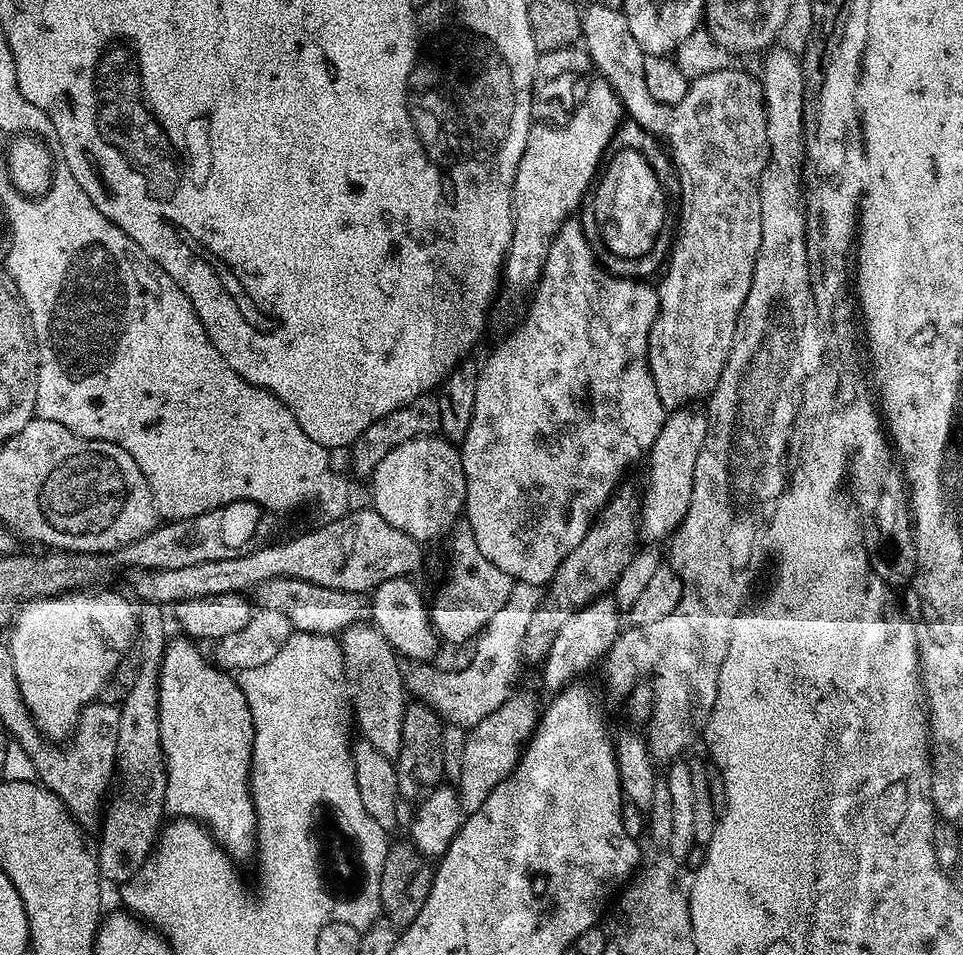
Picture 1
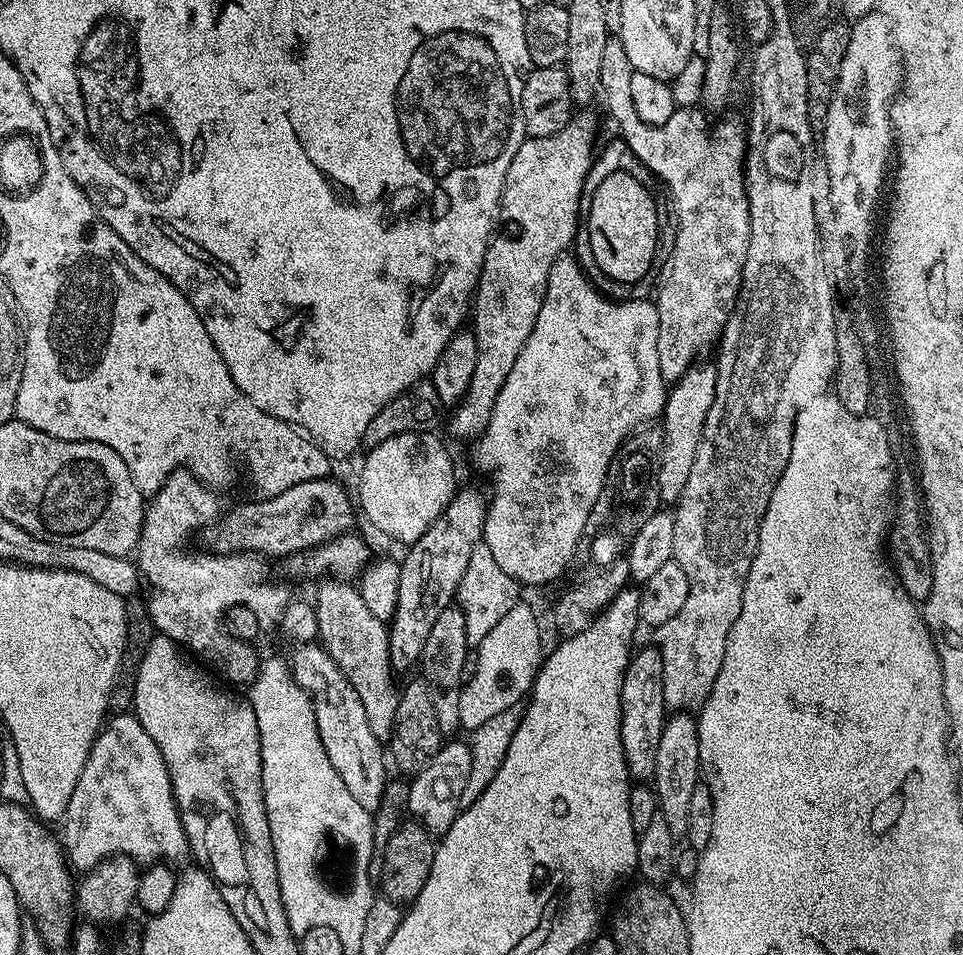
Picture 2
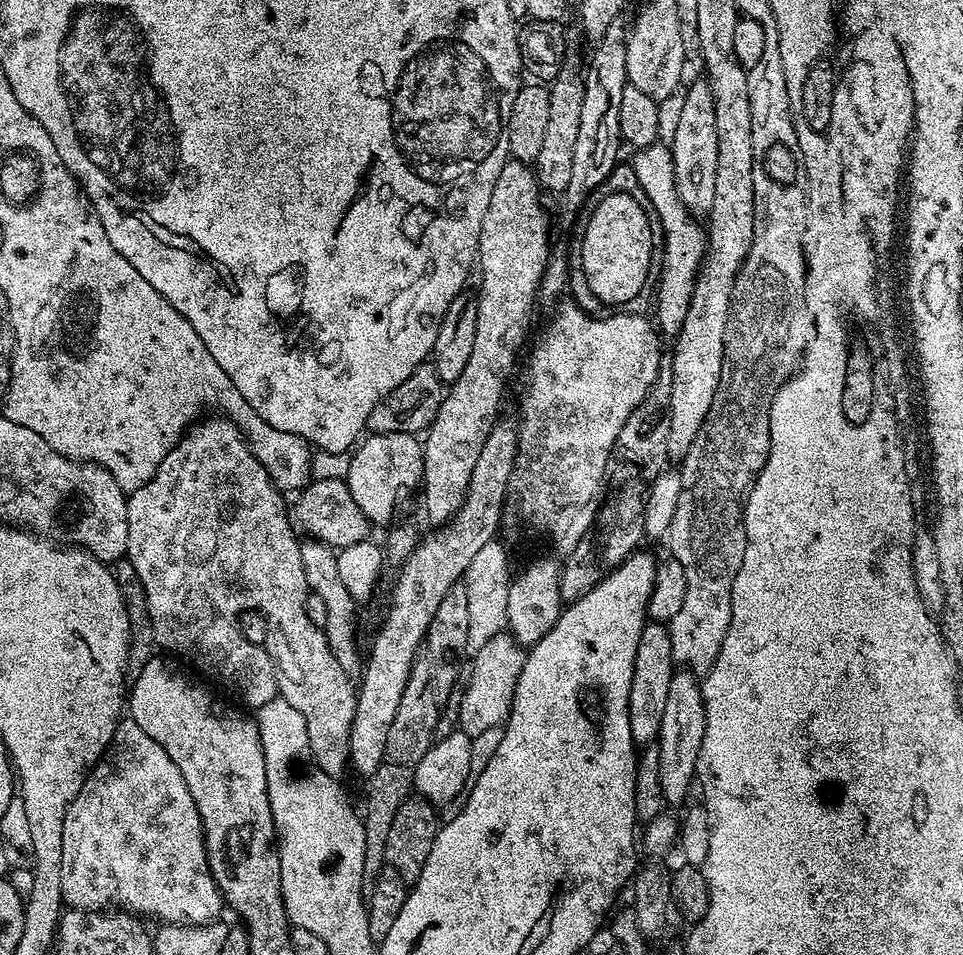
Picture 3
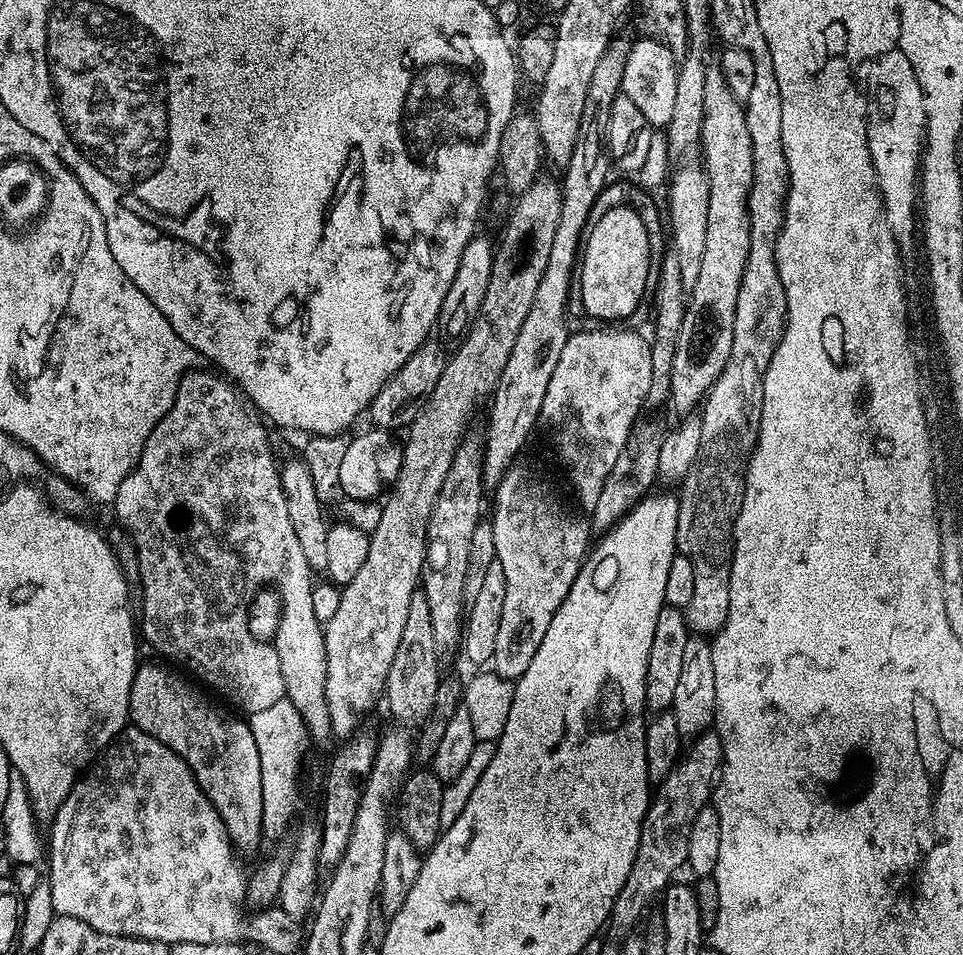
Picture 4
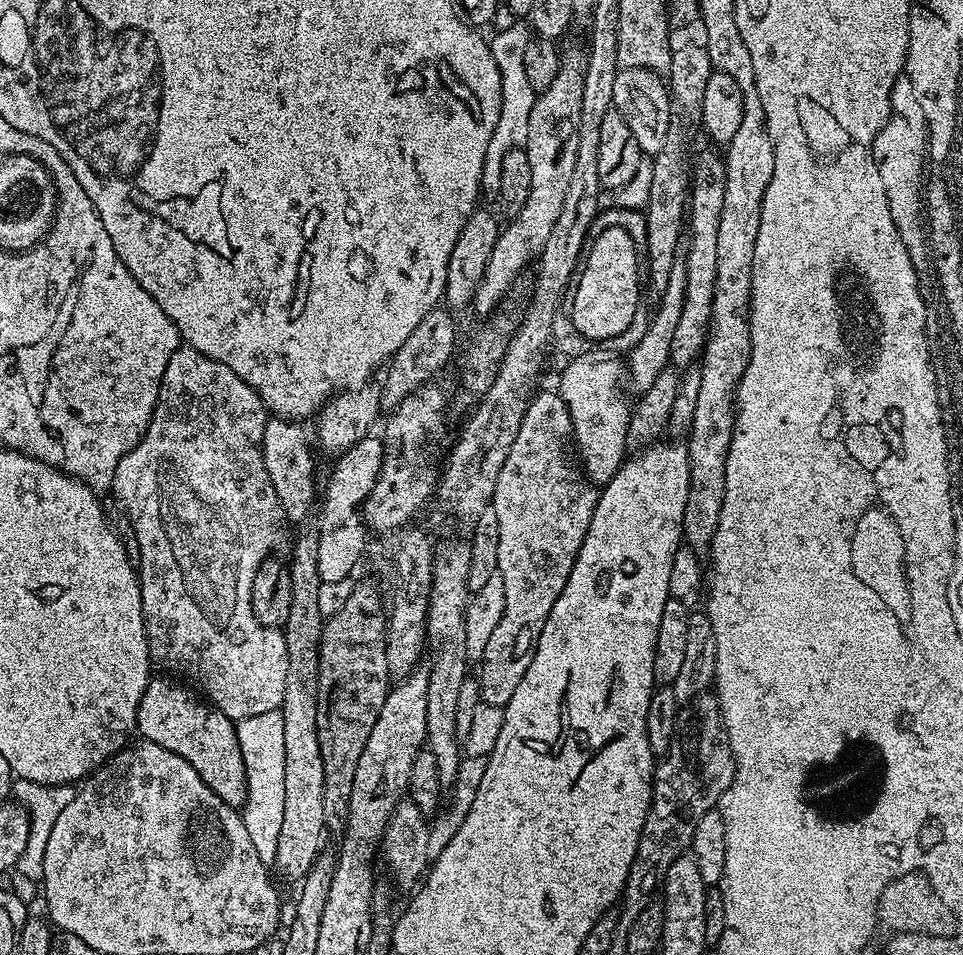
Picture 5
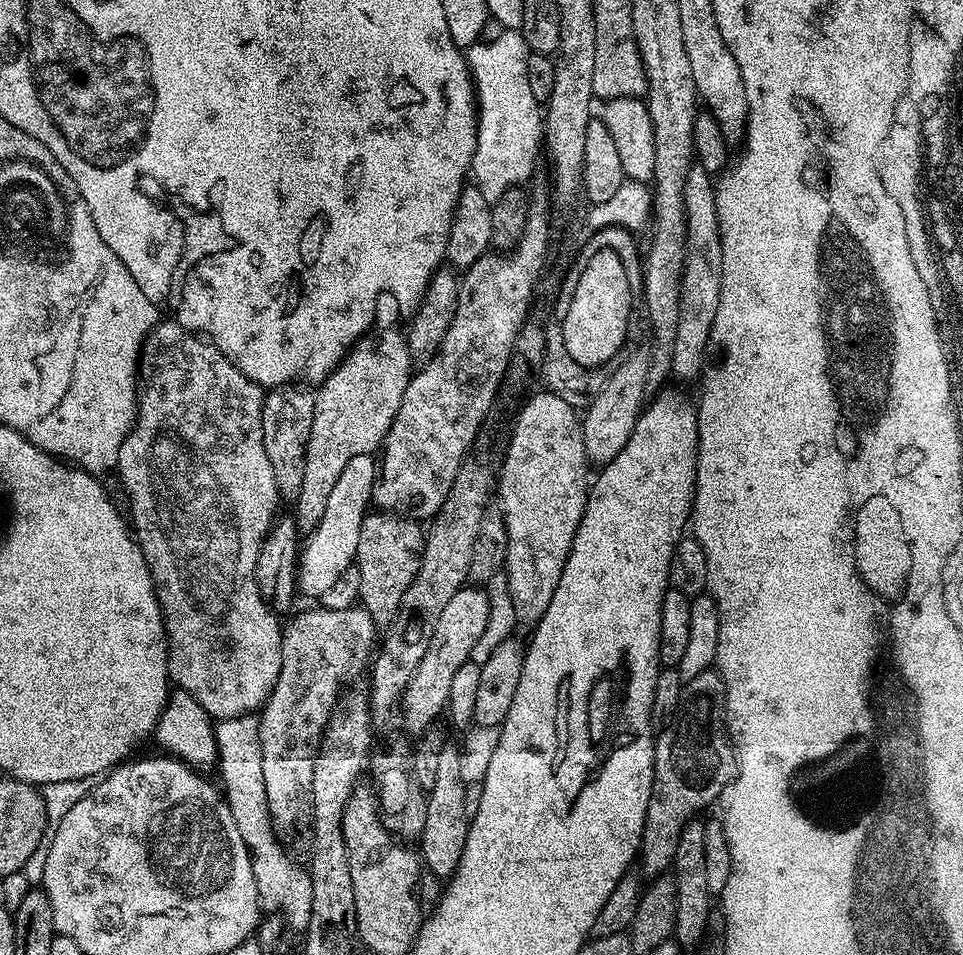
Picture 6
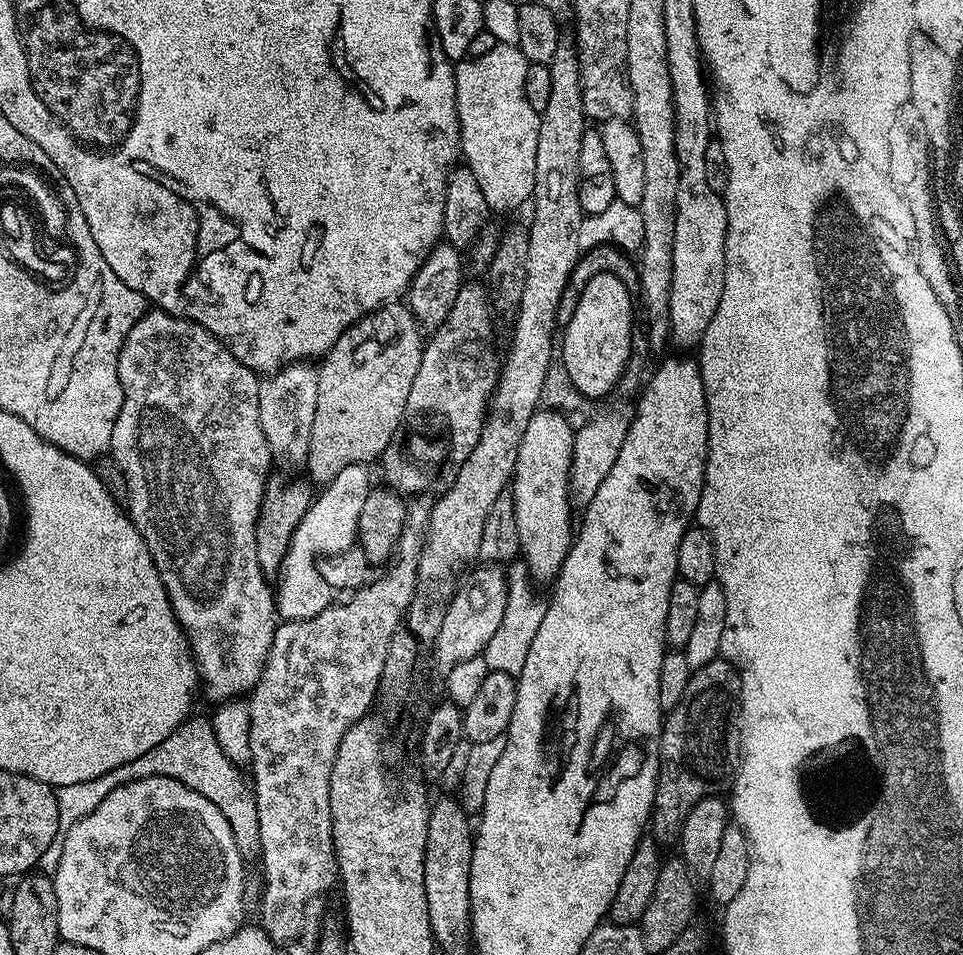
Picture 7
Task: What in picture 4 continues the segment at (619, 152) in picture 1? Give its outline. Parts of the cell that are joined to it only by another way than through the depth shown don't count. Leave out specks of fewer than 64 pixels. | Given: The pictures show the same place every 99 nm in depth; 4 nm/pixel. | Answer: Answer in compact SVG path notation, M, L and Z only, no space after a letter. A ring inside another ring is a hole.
M608 212L604 220L600 220L600 228L592 232L592 244L588 244L588 264L584 264L584 302L588 308L596 312L596 322L624 322L624 312L635 317L637 312L632 304L640 304L636 296L642 296L640 288L644 288L644 276L648 269L648 240L644 240L644 228L640 228L640 220L632 216L632 212Z

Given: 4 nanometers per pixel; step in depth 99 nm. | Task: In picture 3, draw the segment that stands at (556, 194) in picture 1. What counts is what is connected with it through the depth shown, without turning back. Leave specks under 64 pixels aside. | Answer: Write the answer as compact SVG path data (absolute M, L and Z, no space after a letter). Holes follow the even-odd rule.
M509 159L494 182L494 194L490 194L490 206L486 206L486 218L482 218L480 246L478 249L478 276L480 272L480 292L477 300L477 326L474 335L474 350L466 361L466 368L443 393L437 416L426 429L422 440L424 450L424 512L429 525L439 526L452 519L466 498L470 486L470 474L478 462L478 454L490 438L490 430L501 415L500 403L504 400L504 387L512 376L516 355L528 336L532 324L532 311L538 305L542 274L550 259L548 252L548 212L540 205L542 189L537 183L533 169L525 161Z

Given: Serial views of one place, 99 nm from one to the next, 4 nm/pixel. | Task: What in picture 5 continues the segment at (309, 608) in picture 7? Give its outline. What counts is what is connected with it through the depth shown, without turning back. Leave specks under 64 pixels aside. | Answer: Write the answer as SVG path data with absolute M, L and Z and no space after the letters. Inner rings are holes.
M369 434L335 457L336 465L332 468L328 489L325 492L323 489L322 492L324 513L321 514L318 525L318 574L321 584L338 582L355 573L356 563L364 552L364 536L366 537L361 508L365 496L370 494L370 490L374 490L374 482L382 470L385 451L386 445L376 434Z

